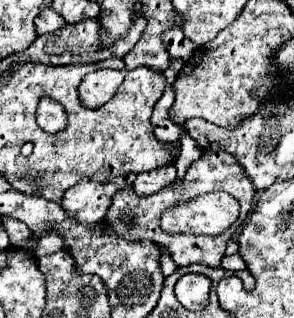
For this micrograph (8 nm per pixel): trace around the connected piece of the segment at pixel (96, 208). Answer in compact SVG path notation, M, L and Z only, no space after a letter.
M135 174L117 176L109 182L93 182L91 178L83 178L83 182L77 182L77 186L71 186L65 192L61 206L79 222L101 222L109 212L115 192L131 186L133 180Z

